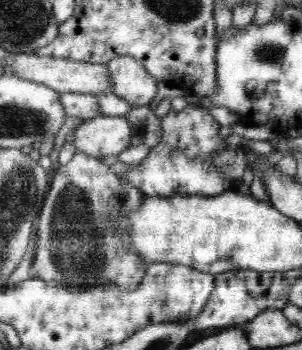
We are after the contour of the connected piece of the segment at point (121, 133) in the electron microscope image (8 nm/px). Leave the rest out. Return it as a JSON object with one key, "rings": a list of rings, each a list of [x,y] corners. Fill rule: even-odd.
{"rings":[[[100,116],[76,127],[75,151],[98,158],[117,155],[131,146],[133,135],[131,123],[125,116]]]}

